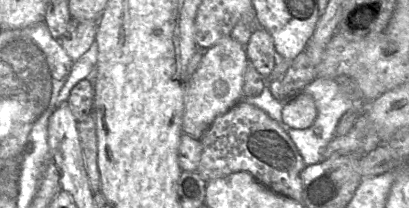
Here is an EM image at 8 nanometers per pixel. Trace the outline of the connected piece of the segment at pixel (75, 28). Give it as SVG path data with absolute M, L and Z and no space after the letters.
M71 18L65 35L60 39L68 56L76 61L86 55L95 43L98 22L81 21Z

